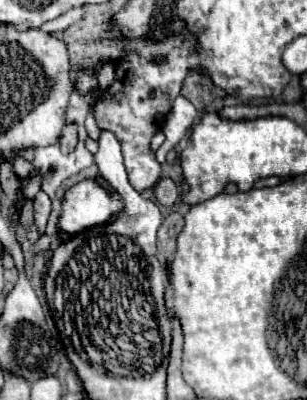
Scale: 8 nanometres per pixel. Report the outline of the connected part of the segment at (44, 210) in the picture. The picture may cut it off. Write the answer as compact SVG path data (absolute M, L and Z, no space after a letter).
M37 193L33 199L33 205L35 205L35 227L39 235L45 235L47 217L51 213L51 199L47 197L47 193Z

